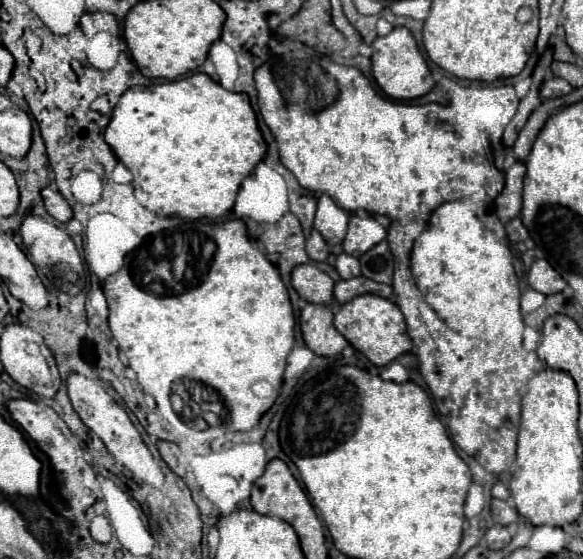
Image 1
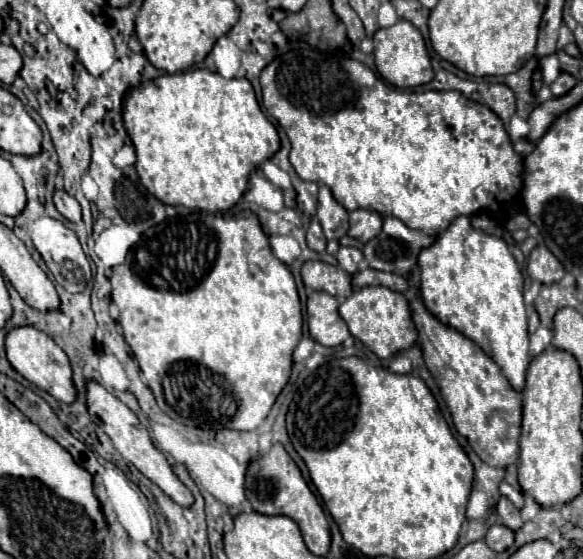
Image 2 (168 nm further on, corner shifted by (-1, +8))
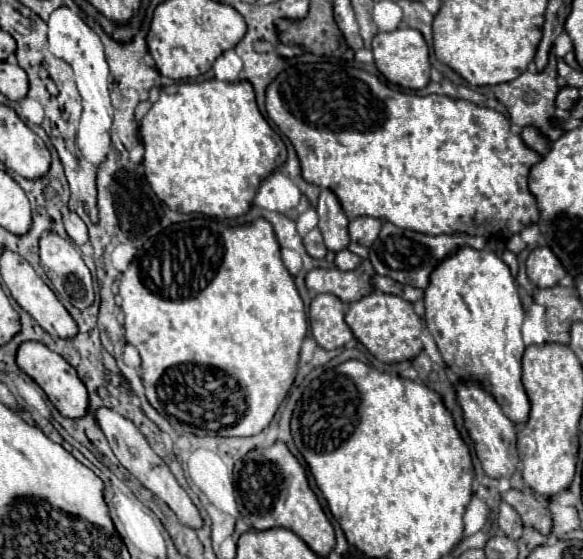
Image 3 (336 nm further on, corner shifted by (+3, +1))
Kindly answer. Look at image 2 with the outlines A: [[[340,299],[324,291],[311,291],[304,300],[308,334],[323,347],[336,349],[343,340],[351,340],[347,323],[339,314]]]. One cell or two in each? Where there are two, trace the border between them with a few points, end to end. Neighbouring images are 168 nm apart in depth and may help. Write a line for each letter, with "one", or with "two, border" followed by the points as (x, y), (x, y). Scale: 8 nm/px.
A: one

